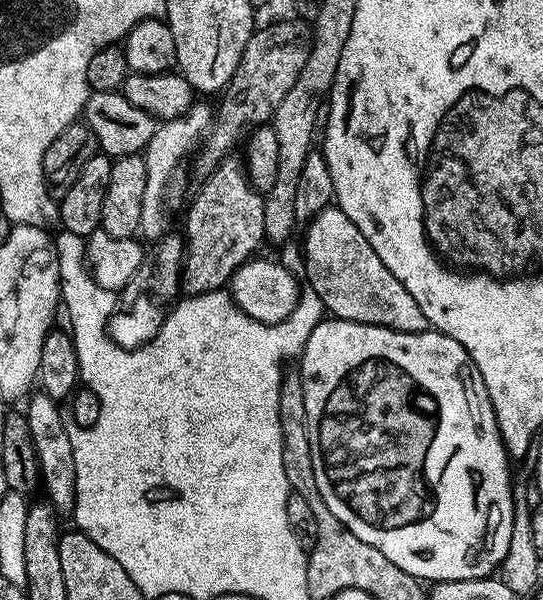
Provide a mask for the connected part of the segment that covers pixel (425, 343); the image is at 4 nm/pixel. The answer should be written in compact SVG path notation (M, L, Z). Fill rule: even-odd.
M323 319L303 347L301 361L304 411L308 411L308 443L312 443L312 471L316 471L316 487L320 487L324 503L328 503L328 511L332 511L332 515L336 515L336 519L340 519L340 523L344 523L344 527L348 527L348 531L356 535L356 539L364 539L364 543L376 547L376 551L380 551L380 555L390 565L400 567L400 571L423 582L437 583L491 576L508 554L516 493L510 490L512 461L502 442L492 399L488 399L484 379L468 351L464 351L464 347L456 343L456 339L437 331L397 333L395 329L386 329L383 325Z

